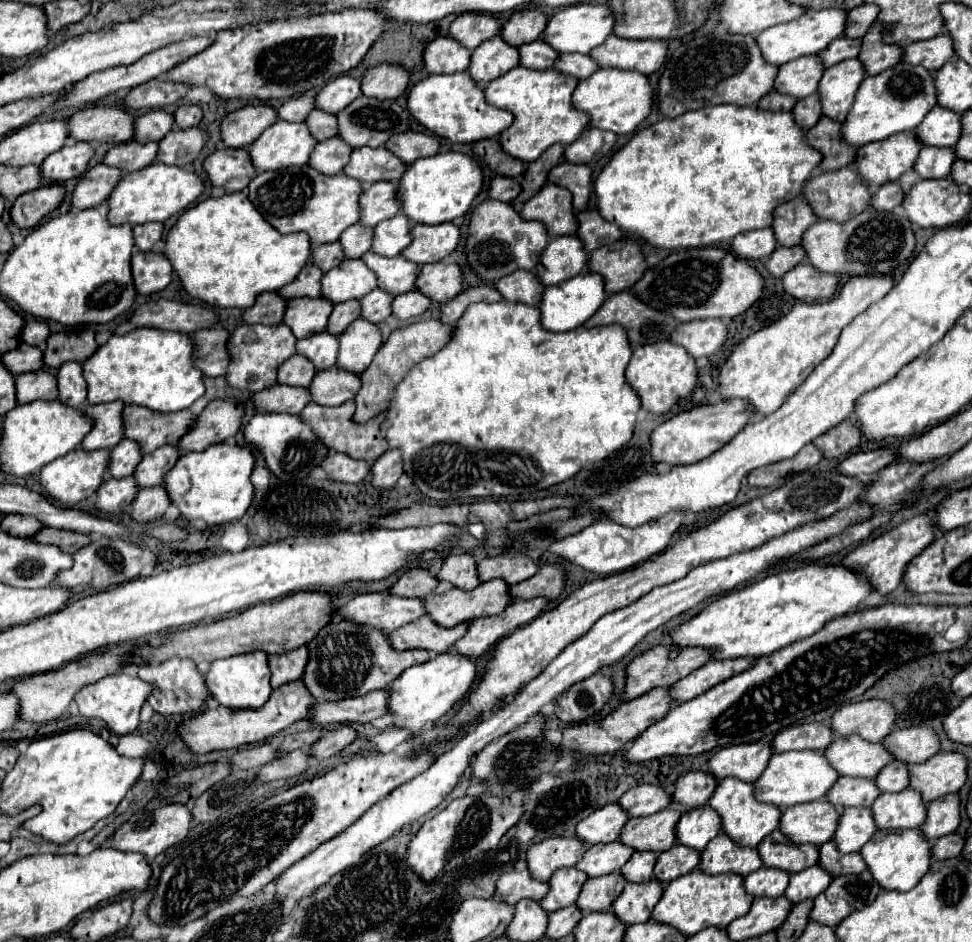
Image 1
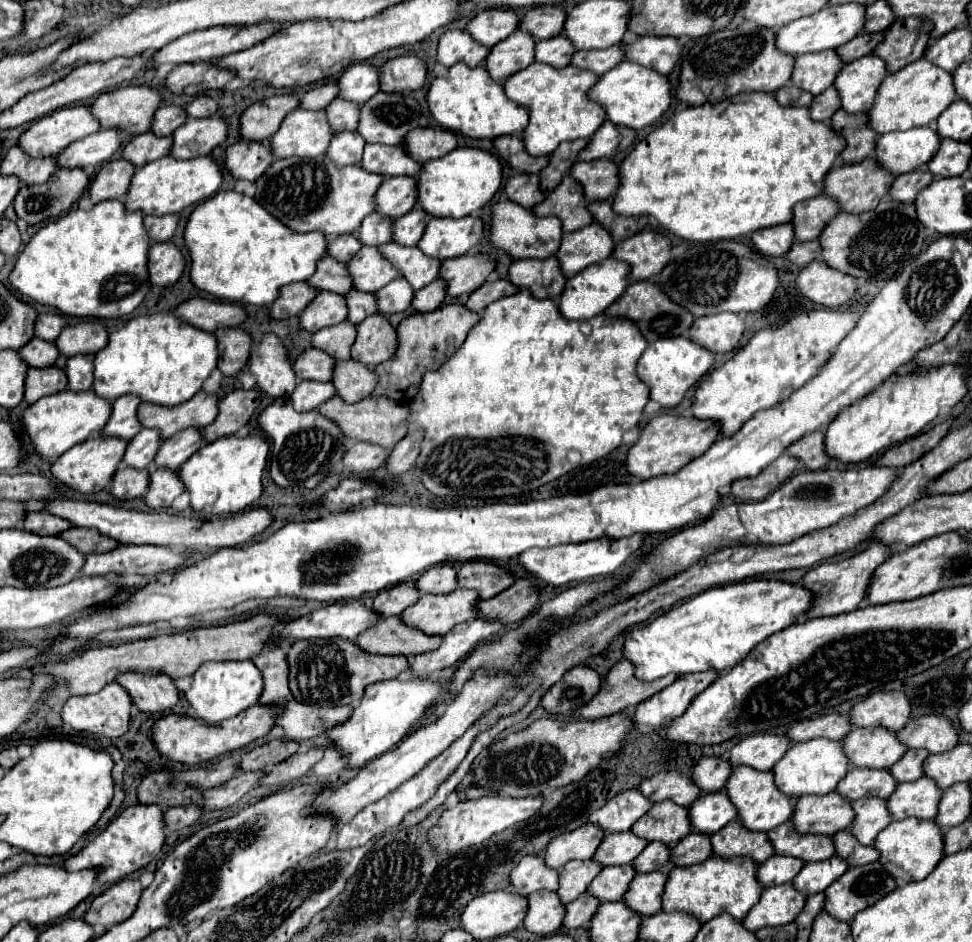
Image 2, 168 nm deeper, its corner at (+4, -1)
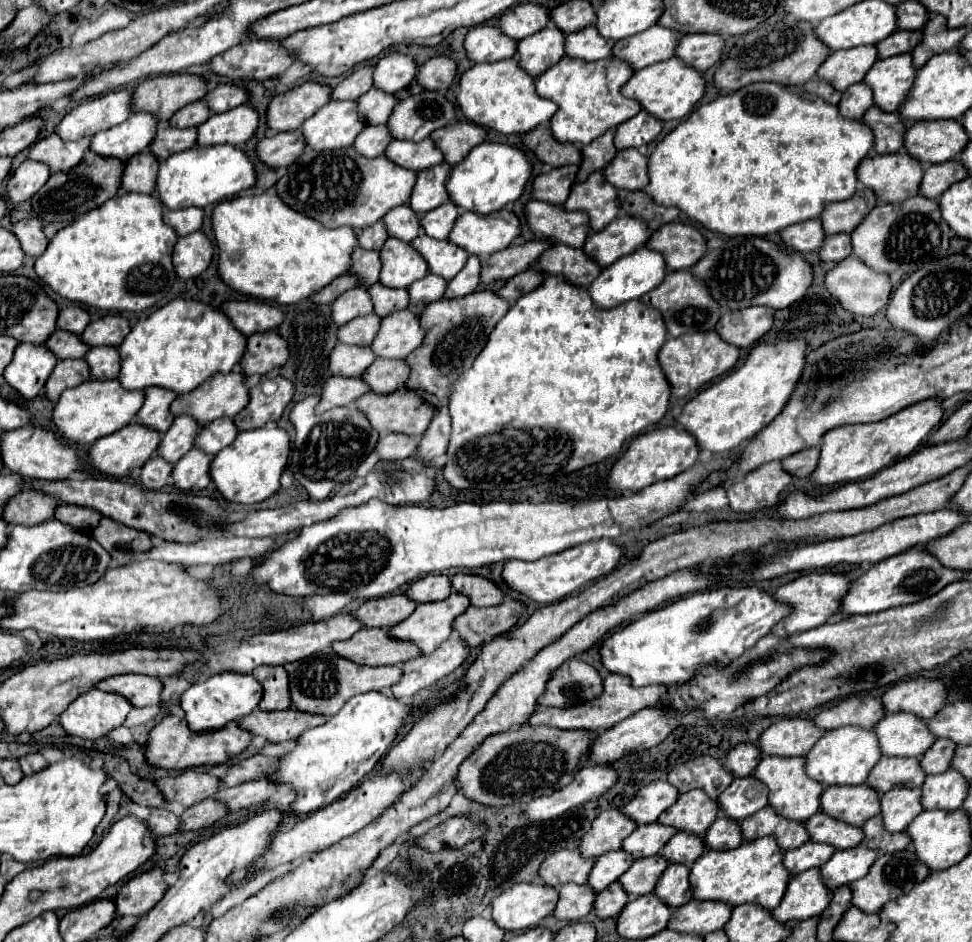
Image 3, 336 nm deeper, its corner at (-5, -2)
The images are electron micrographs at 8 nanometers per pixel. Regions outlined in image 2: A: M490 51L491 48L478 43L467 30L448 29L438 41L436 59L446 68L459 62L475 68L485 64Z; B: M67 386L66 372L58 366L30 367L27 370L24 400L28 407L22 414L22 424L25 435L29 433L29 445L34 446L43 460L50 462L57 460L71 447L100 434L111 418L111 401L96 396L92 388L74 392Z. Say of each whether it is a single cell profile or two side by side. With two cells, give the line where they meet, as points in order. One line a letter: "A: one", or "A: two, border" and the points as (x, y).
A: one
B: two, border (66, 389), (64, 388), (52, 394), (41, 396), (28, 404)

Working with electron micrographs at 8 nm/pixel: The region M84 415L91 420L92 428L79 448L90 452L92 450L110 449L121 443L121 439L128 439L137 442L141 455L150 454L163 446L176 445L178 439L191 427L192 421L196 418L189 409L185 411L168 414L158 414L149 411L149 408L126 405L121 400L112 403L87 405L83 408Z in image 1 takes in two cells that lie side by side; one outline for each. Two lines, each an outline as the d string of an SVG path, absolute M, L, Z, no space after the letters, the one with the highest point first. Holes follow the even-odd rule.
M118 399L112 403L84 407L84 415L91 420L92 428L78 447L90 452L92 450L110 449L121 443L121 439L124 439L121 413L125 405Z
M125 405L121 413L124 439L137 442L141 455L150 454L163 446L176 445L196 418L189 409L158 414L149 408Z

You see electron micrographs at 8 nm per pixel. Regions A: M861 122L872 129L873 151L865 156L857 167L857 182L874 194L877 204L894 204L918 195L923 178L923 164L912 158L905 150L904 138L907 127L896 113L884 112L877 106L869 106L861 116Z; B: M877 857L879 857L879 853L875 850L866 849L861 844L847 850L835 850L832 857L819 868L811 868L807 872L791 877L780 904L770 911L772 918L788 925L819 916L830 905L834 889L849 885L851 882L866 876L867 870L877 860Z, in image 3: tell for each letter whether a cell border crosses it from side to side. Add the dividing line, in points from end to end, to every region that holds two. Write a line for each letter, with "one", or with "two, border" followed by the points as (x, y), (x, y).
A: two, border (902, 150), (887, 153), (872, 152)
B: two, border (819, 868), (818, 872), (823, 884), (832, 891)

